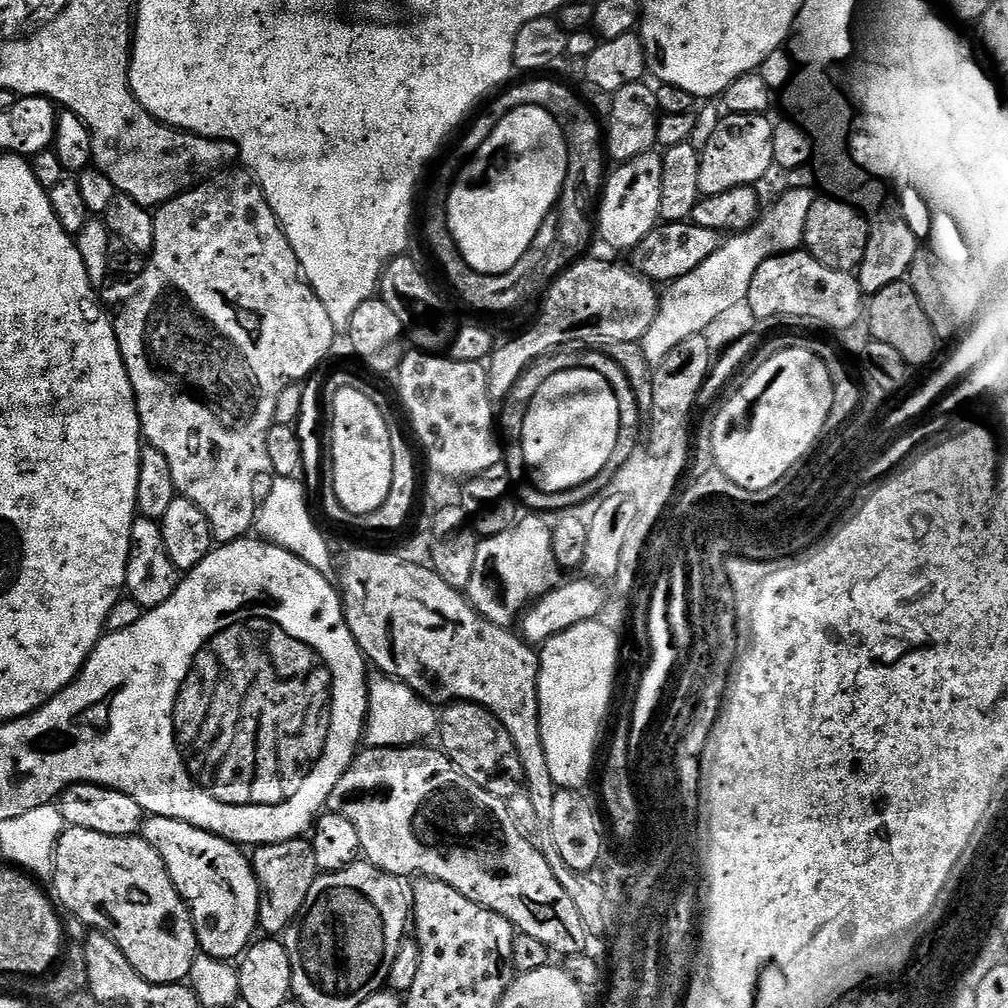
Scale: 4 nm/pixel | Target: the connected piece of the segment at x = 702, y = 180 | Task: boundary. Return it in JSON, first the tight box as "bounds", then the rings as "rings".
{"bounds":[698,114,774,197],"rings":[[[761,114],[759,116],[729,116],[725,115],[723,117],[724,121],[713,130],[708,136],[708,141],[705,142],[704,148],[699,149],[700,154],[700,165],[698,166],[698,190],[700,191],[701,197],[706,196],[717,196],[722,194],[726,190],[734,190],[735,188],[746,188],[749,186],[759,185],[759,180],[767,174],[768,171],[773,171],[774,165],[772,163],[772,130],[774,127],[773,121],[768,121],[769,117],[767,115]]]}

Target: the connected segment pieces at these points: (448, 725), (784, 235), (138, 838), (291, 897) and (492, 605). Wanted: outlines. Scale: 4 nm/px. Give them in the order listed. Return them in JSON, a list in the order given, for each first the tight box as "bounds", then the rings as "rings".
[{"bounds":[438,702,524,801],"rings":[[[463,702],[447,705],[438,716],[438,744],[458,771],[466,774],[470,782],[482,786],[482,790],[490,790],[499,800],[507,801],[508,796],[521,791],[524,783],[522,758],[518,758],[514,738],[510,738],[506,726],[502,726],[490,710]]]},{"bounds":[640,188,810,366],"rings":[[[798,188],[784,193],[769,210],[767,207],[751,228],[725,239],[720,248],[697,269],[667,285],[660,298],[665,302],[674,302],[678,308],[657,308],[656,317],[640,343],[644,362],[650,366],[659,364],[666,354],[670,354],[670,350],[674,350],[674,346],[678,346],[678,342],[701,335],[721,313],[745,303],[758,266],[770,257],[799,249],[809,202],[810,198]]]},{"bounds":[50,827,198,984],"rings":[[[65,827],[59,842],[56,846],[55,868],[50,879],[50,885],[56,891],[55,899],[60,899],[59,907],[69,916],[76,916],[89,929],[97,932],[105,932],[111,940],[116,943],[118,950],[122,950],[122,954],[126,954],[126,962],[130,962],[130,966],[134,966],[134,970],[141,978],[148,980],[151,984],[178,984],[189,979],[191,968],[198,955],[198,945],[196,942],[196,931],[194,930],[194,922],[192,914],[188,911],[186,902],[178,894],[178,890],[174,886],[174,882],[170,878],[170,874],[166,870],[166,862],[162,862],[162,858],[158,854],[158,850],[154,850],[154,846],[150,846],[144,841],[143,835],[137,834],[127,836],[126,838],[110,838],[110,834],[94,834],[94,830],[82,830],[81,828]]]},{"bounds":[251,838,318,934],"rings":[[[297,838],[294,840],[283,840],[273,844],[261,844],[251,853],[252,869],[256,875],[256,881],[260,887],[260,922],[259,927],[264,928],[265,933],[280,934],[287,929],[288,925],[296,919],[302,910],[302,902],[306,902],[306,894],[310,894],[310,886],[314,886],[318,875],[316,859],[311,843],[307,839]]]},{"bounds":[466,514,558,628],"rings":[[[540,514],[517,519],[511,528],[493,536],[485,536],[476,545],[474,574],[466,589],[469,604],[491,624],[508,628],[511,620],[521,615],[533,602],[554,587],[552,579],[558,569],[552,553],[552,530]]]}]

